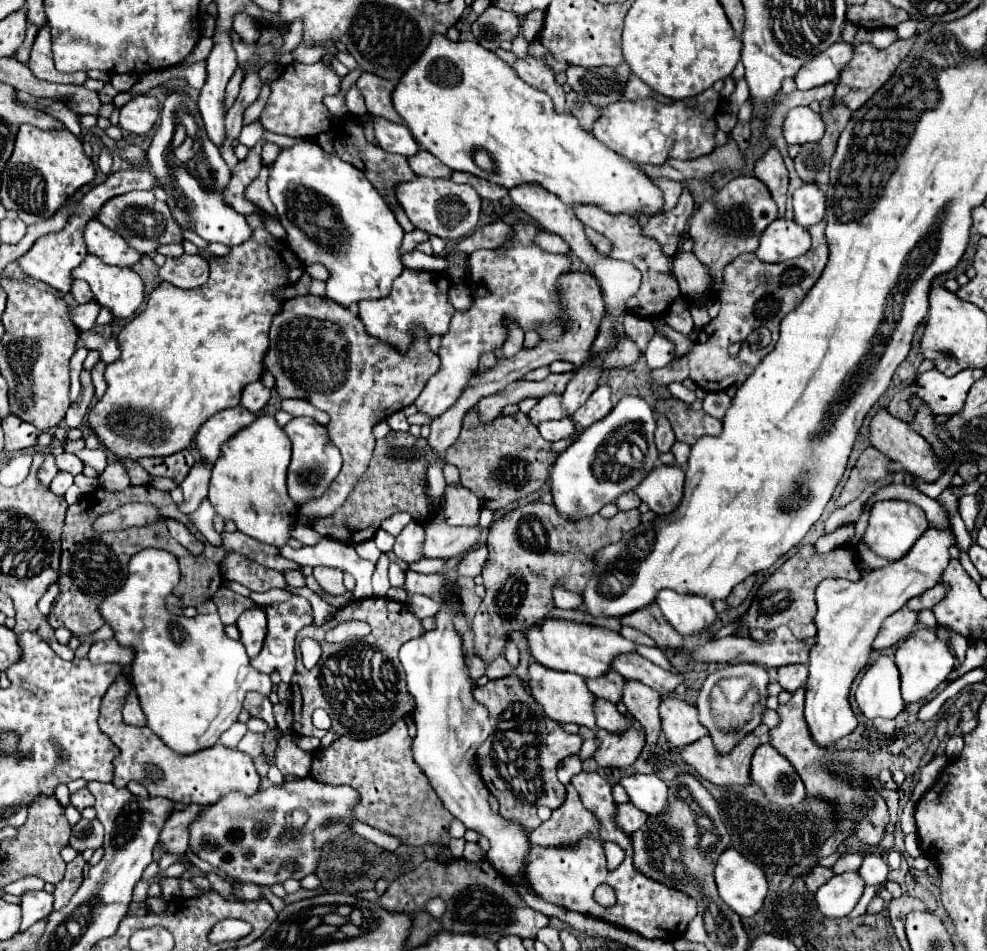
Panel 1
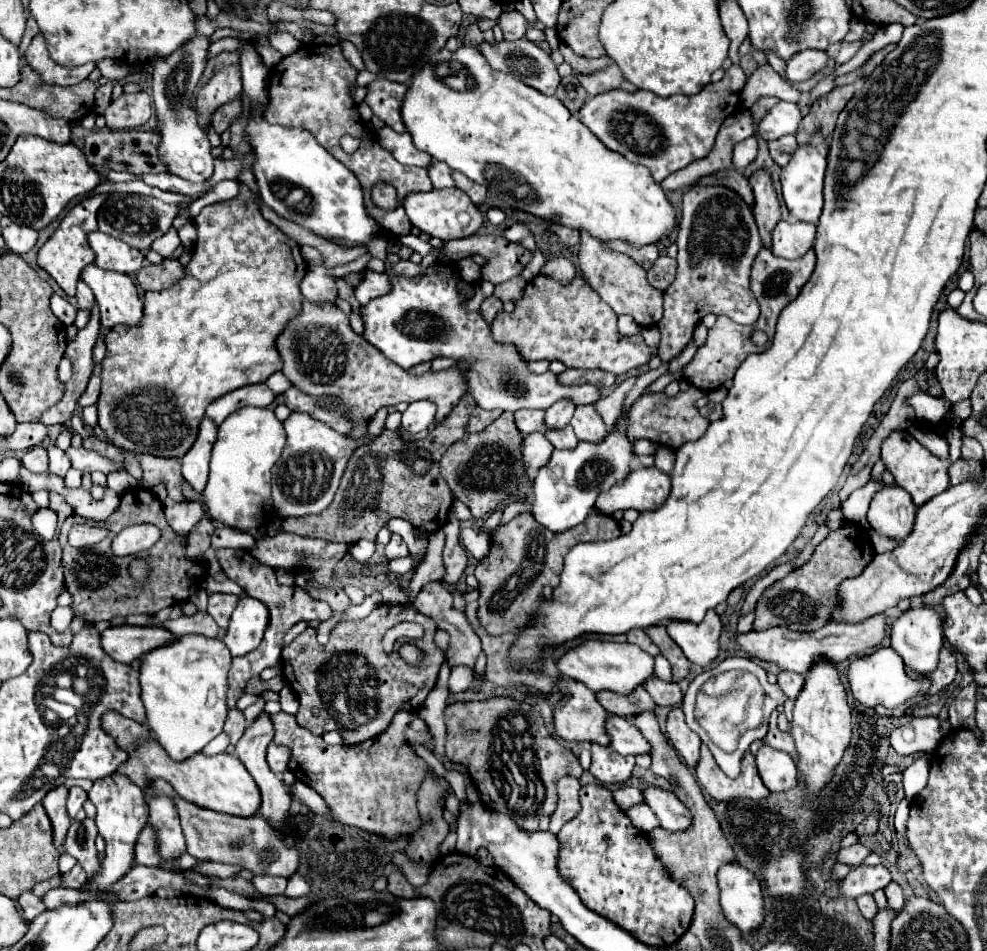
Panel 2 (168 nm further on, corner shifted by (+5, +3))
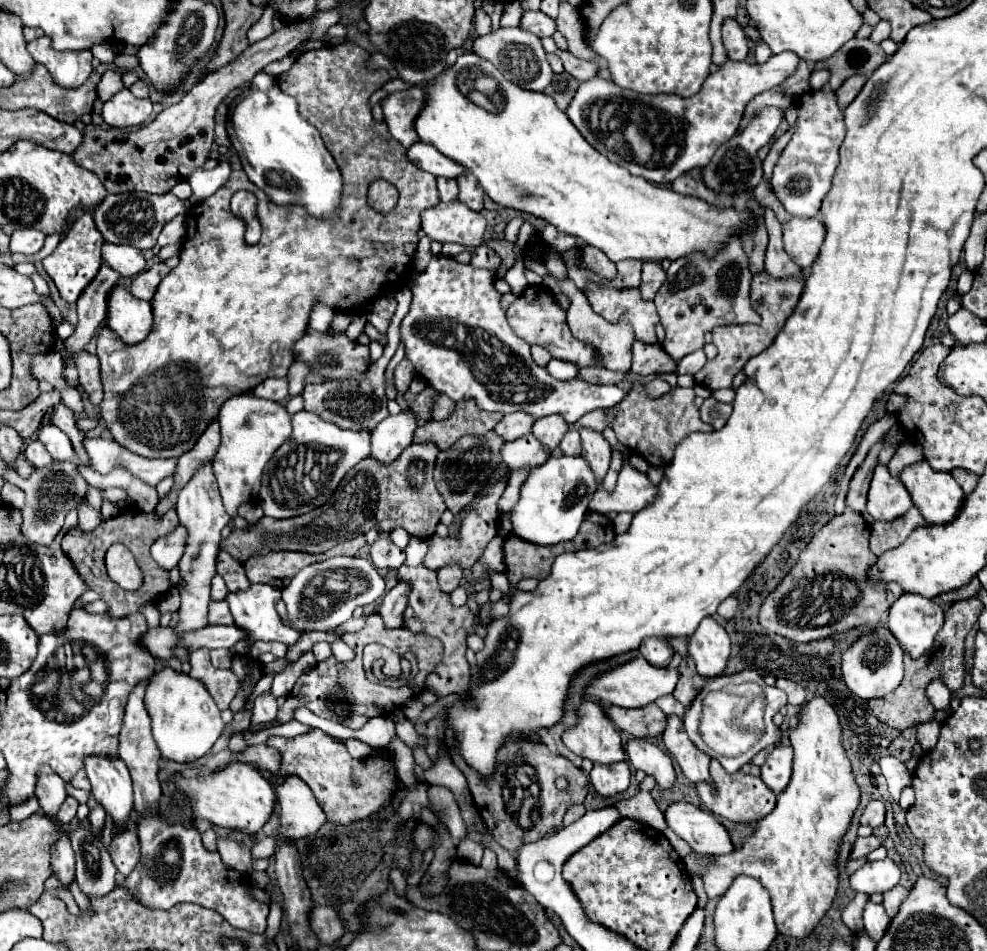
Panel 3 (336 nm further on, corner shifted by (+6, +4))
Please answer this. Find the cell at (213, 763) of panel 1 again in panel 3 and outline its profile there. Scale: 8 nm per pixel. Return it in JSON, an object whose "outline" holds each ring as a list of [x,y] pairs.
{"outline":[[[234,763],[194,779],[182,779],[180,775],[176,775],[174,781],[176,787],[190,797],[194,813],[198,813],[198,819],[210,821],[216,829],[240,831],[252,839],[256,839],[258,831],[268,823],[278,803],[274,785],[252,765]]]}

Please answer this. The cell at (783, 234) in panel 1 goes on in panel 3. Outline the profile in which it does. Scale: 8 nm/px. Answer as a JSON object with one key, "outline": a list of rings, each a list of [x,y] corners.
{"outline":[[[792,217],[784,227],[784,249],[788,257],[806,271],[816,263],[824,237],[826,227],[820,219]]]}

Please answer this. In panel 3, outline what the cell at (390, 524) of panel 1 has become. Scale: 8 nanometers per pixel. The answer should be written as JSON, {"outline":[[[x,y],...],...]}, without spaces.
{"outline":[[[410,537],[410,545],[407,545],[405,549],[406,561],[398,569],[398,581],[404,581],[410,585],[408,607],[404,611],[402,625],[406,629],[410,629],[412,633],[426,633],[426,635],[438,637],[444,643],[442,661],[436,665],[436,669],[432,673],[428,673],[428,677],[424,681],[424,689],[436,693],[438,697],[446,697],[452,693],[466,693],[468,685],[470,685],[470,665],[468,665],[464,653],[466,653],[466,637],[476,631],[474,613],[466,605],[454,607],[450,603],[450,597],[444,591],[440,591],[436,573],[430,573],[430,569],[426,569],[422,565],[422,561],[426,557],[426,549],[428,549],[426,541],[422,541],[418,537]]]}

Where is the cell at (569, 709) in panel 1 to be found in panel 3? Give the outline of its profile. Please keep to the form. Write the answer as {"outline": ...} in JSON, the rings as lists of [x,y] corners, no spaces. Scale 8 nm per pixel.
{"outline":[[[584,701],[580,707],[580,725],[566,731],[562,741],[564,745],[592,763],[610,765],[626,759],[620,731],[614,729],[612,721],[604,715],[600,705]]]}

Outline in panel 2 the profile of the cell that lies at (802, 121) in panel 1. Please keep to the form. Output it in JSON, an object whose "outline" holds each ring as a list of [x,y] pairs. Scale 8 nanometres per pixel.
{"outline":[[[779,102],[773,106],[767,116],[759,124],[759,134],[765,140],[777,140],[785,134],[797,134],[799,124],[803,120],[799,104],[793,102]]]}

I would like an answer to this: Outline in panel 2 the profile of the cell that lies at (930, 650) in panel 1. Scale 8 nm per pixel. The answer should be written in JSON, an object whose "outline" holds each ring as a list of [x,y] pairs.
{"outline":[[[915,604],[911,610],[903,612],[891,626],[891,648],[903,658],[905,666],[917,674],[931,674],[937,670],[939,652],[943,648],[943,620],[941,616],[923,604]]]}

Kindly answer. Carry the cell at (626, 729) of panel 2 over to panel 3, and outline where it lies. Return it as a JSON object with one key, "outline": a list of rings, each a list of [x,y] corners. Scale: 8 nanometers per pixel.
{"outline":[[[632,739],[626,743],[626,755],[634,769],[644,771],[656,779],[660,789],[672,789],[676,783],[676,773],[672,759],[658,745],[648,739]]]}

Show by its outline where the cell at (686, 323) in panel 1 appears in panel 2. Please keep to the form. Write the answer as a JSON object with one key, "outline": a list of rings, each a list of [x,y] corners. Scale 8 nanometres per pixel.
{"outline":[[[693,186],[683,196],[677,246],[677,278],[663,292],[665,312],[657,324],[661,330],[659,356],[663,360],[659,376],[667,372],[667,362],[689,344],[697,322],[705,314],[725,314],[739,324],[753,324],[759,316],[759,306],[749,290],[749,270],[763,242],[751,206],[737,192],[725,186]]]}

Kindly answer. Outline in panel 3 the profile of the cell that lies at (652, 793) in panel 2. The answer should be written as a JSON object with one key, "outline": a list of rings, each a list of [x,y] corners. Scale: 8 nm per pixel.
{"outline":[[[672,803],[666,809],[666,823],[696,853],[722,855],[734,851],[726,827],[710,811],[702,811],[692,803]]]}

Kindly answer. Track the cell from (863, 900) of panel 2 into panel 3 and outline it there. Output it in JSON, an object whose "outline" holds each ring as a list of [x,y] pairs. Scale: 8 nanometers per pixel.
{"outline":[[[856,895],[852,903],[848,903],[848,907],[842,911],[842,921],[848,925],[850,931],[854,933],[860,933],[864,929],[862,925],[862,911],[864,911],[864,905],[866,905],[868,897],[866,895]]]}

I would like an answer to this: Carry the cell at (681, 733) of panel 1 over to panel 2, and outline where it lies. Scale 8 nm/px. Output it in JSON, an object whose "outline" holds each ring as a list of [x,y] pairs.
{"outline":[[[677,706],[671,708],[667,716],[667,738],[679,752],[679,756],[685,760],[685,764],[695,766],[695,762],[699,760],[701,738],[685,724],[685,714]]]}

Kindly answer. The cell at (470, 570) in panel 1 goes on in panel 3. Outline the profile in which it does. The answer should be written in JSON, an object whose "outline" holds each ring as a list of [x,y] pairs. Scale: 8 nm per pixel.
{"outline":[[[400,581],[392,591],[386,593],[378,611],[386,629],[398,629],[402,625],[402,609],[406,609],[406,585]]]}

